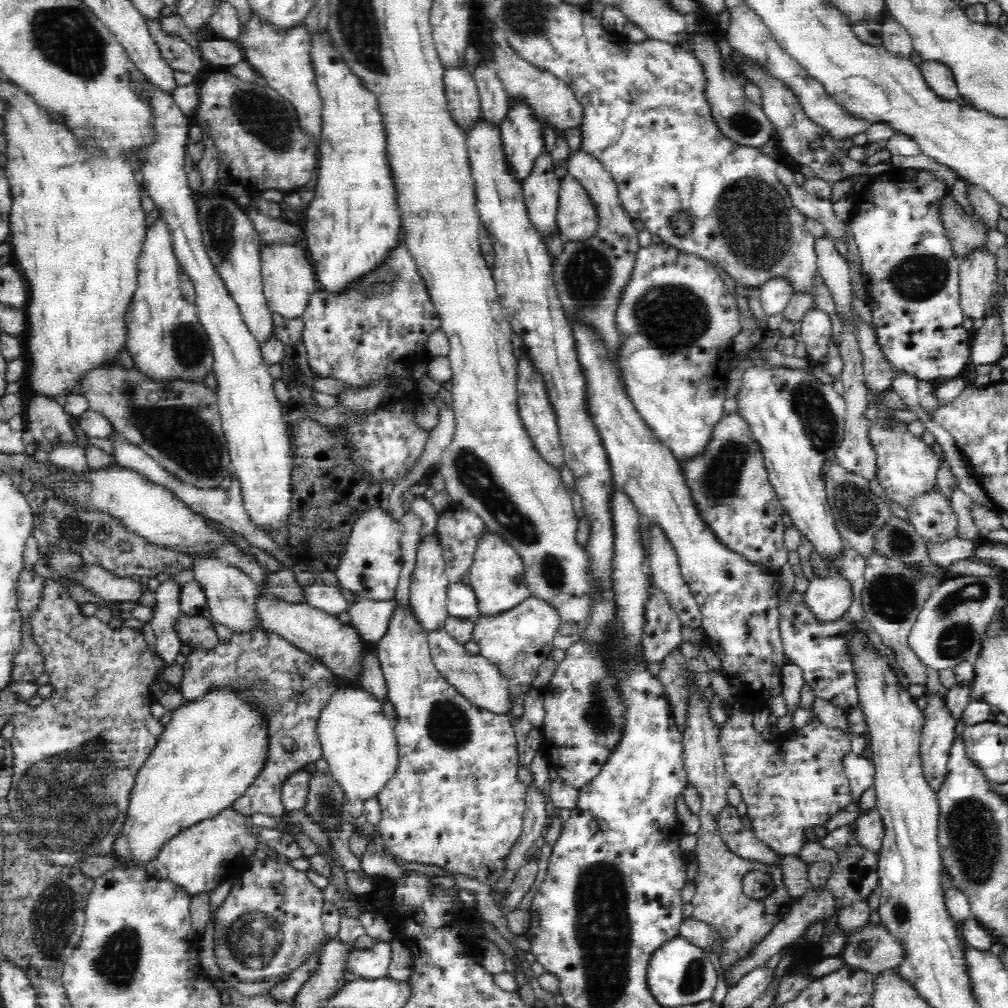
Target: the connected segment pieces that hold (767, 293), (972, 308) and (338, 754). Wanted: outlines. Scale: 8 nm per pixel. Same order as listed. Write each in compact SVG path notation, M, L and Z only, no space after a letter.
M786 276L769 278L759 286L761 306L769 316L782 313L794 293L794 285Z
M995 247L975 248L959 263L960 306L964 318L984 318L991 292L998 287L998 254Z
M343 683L325 702L316 721L316 735L321 744L321 757L328 763L328 771L333 780L345 793L344 798L352 801L360 798L374 798L385 782L393 775L397 765L398 742L390 720L382 711L383 702L362 687Z

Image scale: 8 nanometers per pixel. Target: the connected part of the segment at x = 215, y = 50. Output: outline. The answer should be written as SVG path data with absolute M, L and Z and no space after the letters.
M217 37L210 40L201 40L200 38L200 52L205 65L214 70L228 69L237 62L245 61L244 52L237 41L228 41Z

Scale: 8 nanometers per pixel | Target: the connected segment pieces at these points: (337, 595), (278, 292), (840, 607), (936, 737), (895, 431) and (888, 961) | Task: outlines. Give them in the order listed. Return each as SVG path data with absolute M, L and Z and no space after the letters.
M315 581L302 587L302 595L309 606L322 609L336 617L348 610L348 603L336 586L328 586Z
M276 241L261 243L260 266L263 280L263 295L267 300L267 307L274 313L277 312L284 319L303 316L308 304L308 299L319 293L313 265L308 258L306 249L298 243Z
M831 571L828 576L812 576L805 596L807 606L818 615L818 619L832 621L850 608L854 588L842 573Z
M927 691L924 695L928 704L921 710L923 725L919 751L924 777L937 792L946 778L949 750L957 734L956 724L959 719L952 715L942 691Z
M875 420L870 426L870 438L878 456L877 479L882 489L887 493L888 499L898 503L907 510L912 498L932 490L936 485L937 470L941 460L934 454L922 438L912 436L907 426L903 423L892 424L891 428L880 426Z
M869 923L866 928L858 930L853 936L846 937L844 952L838 955L844 961L844 967L864 970L875 976L886 970L895 969L904 957L904 951L900 949L896 940L886 933L886 929L881 923Z

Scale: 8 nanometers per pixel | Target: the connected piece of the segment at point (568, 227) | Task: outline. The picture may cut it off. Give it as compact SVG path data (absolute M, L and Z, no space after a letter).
M567 173L559 180L559 203L556 222L561 242L587 239L597 229L597 212L586 189Z

